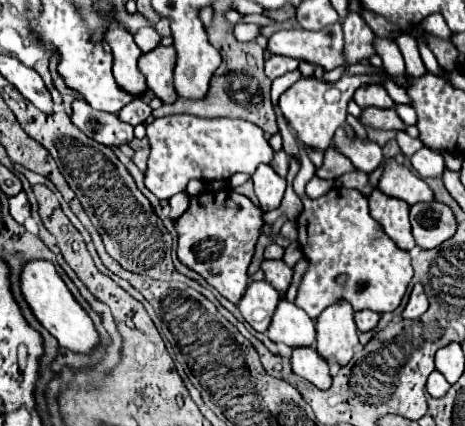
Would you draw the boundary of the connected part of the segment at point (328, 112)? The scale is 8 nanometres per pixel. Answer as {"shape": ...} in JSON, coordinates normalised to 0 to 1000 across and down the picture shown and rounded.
{"shape":[[[738,174],[731,188],[720,195],[697,195],[684,190],[680,181],[667,185],[641,185],[606,228],[602,228],[602,256],[619,284],[619,293],[637,308],[641,331],[680,354],[701,354],[714,336],[718,308],[744,289],[744,251],[748,237],[757,232],[761,214],[778,200],[800,200],[826,195],[826,176],[744,176]]]}

